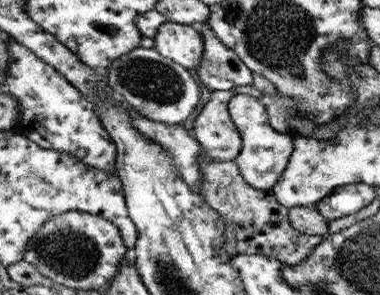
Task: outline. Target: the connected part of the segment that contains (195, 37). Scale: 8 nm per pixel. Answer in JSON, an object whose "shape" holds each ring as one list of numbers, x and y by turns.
{"shape":[[166,20,158,26,153,40,153,48,158,53,186,66,186,69,196,69,201,64,202,36,195,26]]}

